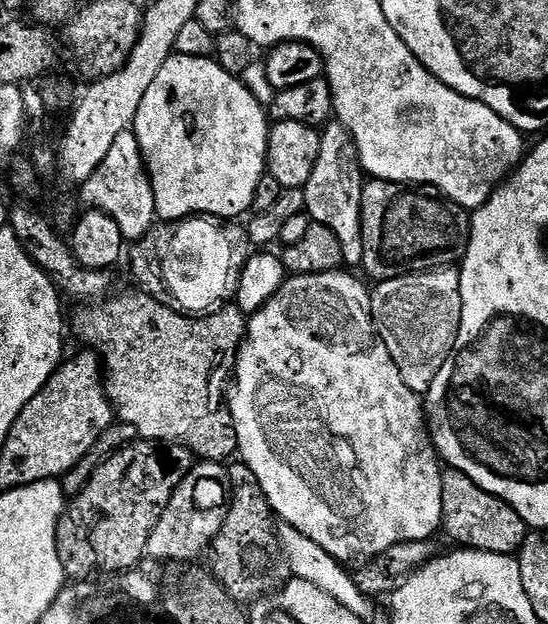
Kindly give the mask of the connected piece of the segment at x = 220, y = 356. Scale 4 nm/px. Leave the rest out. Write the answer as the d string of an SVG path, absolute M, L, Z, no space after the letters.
M144 291L137 293L125 293L122 297L109 299L96 307L81 307L77 313L77 318L72 318L71 329L77 332L77 337L82 341L82 346L88 347L101 359L104 369L103 380L105 382L105 394L113 402L113 412L123 424L130 424L138 431L139 438L150 443L160 443L162 446L182 445L185 449L192 451L194 458L205 463L225 463L237 453L237 436L235 435L235 423L227 404L227 389L221 384L225 381L225 376L230 376L231 366L236 362L237 351L241 348L241 342L245 339L245 327L247 324L247 314L238 307L236 303L225 305L218 313L208 315L186 315L176 308L164 305Z

